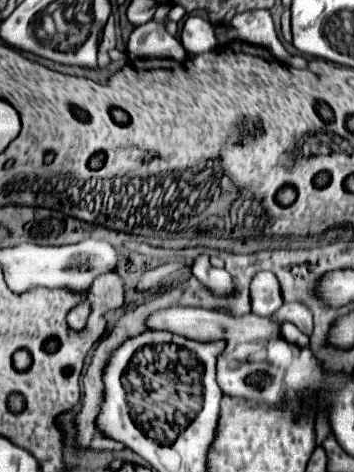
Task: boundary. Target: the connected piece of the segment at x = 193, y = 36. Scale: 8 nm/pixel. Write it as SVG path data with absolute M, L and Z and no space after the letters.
M188 17L182 25L182 45L190 55L206 53L218 47L214 25L202 17Z

